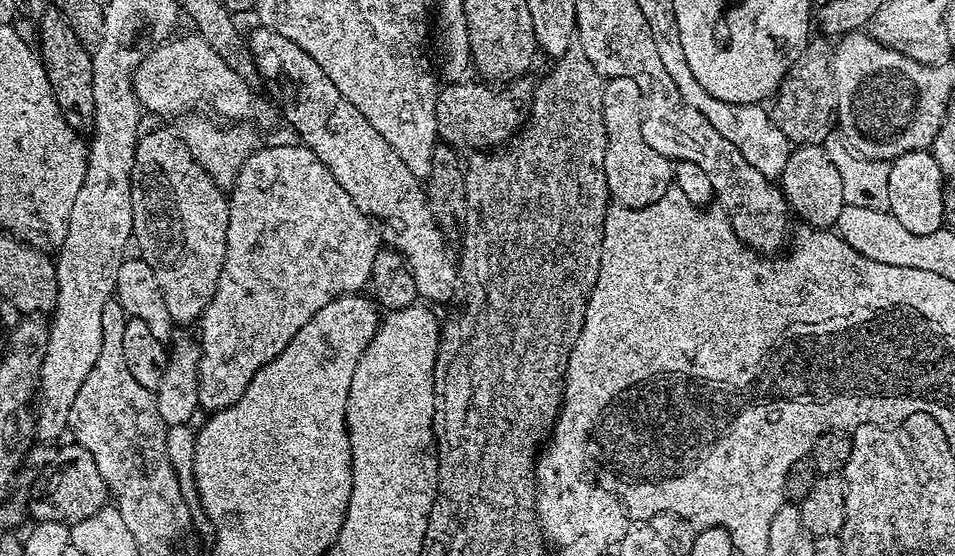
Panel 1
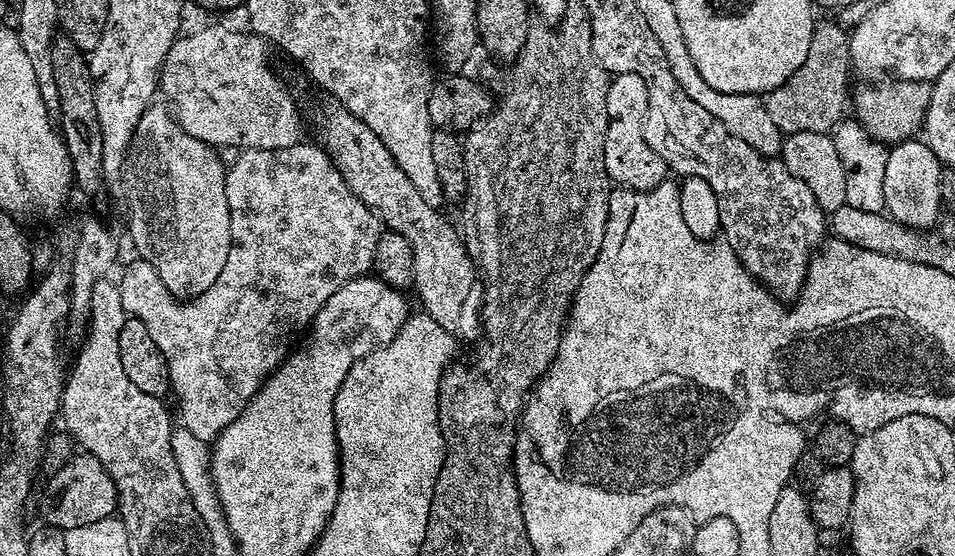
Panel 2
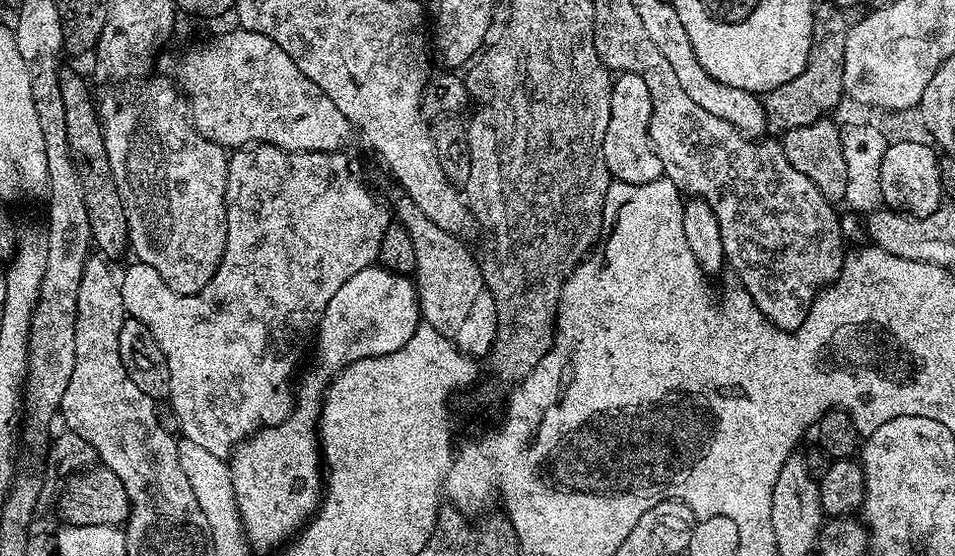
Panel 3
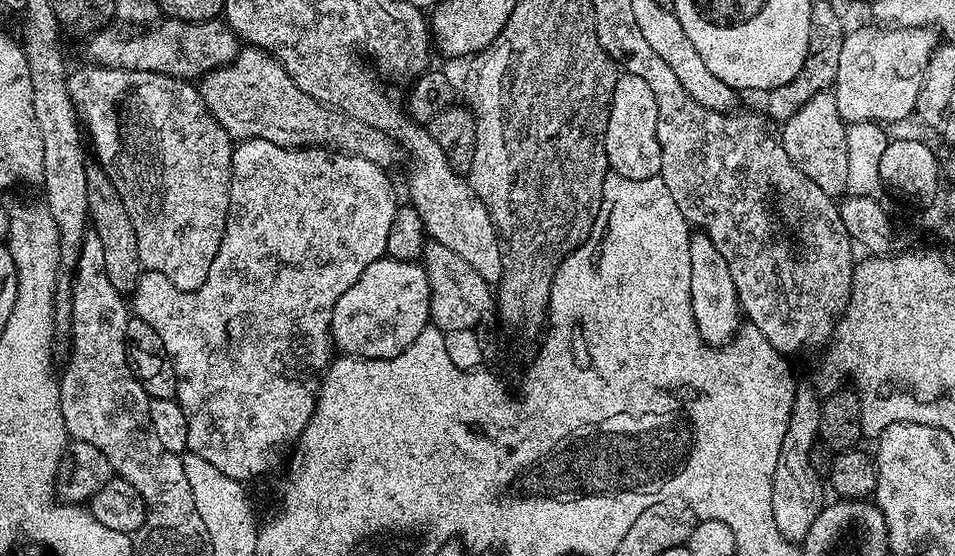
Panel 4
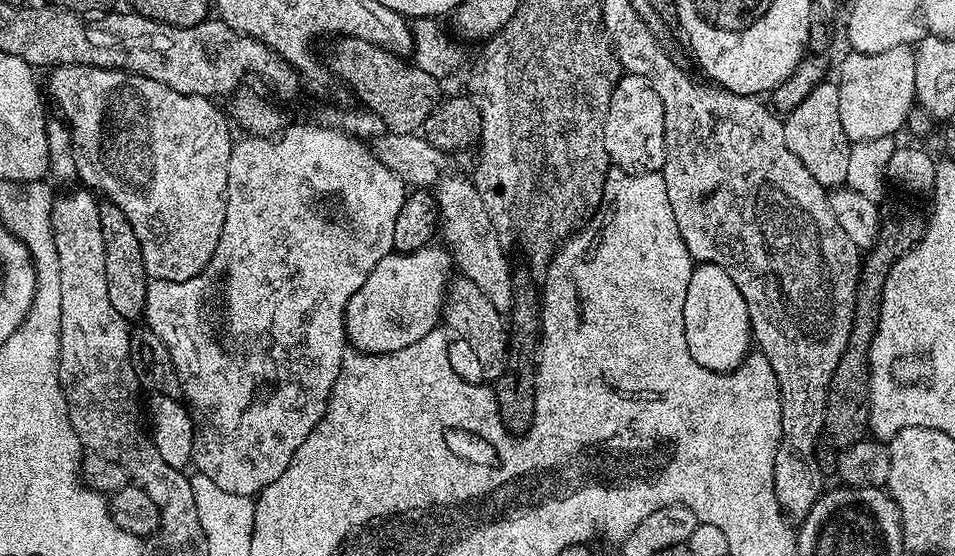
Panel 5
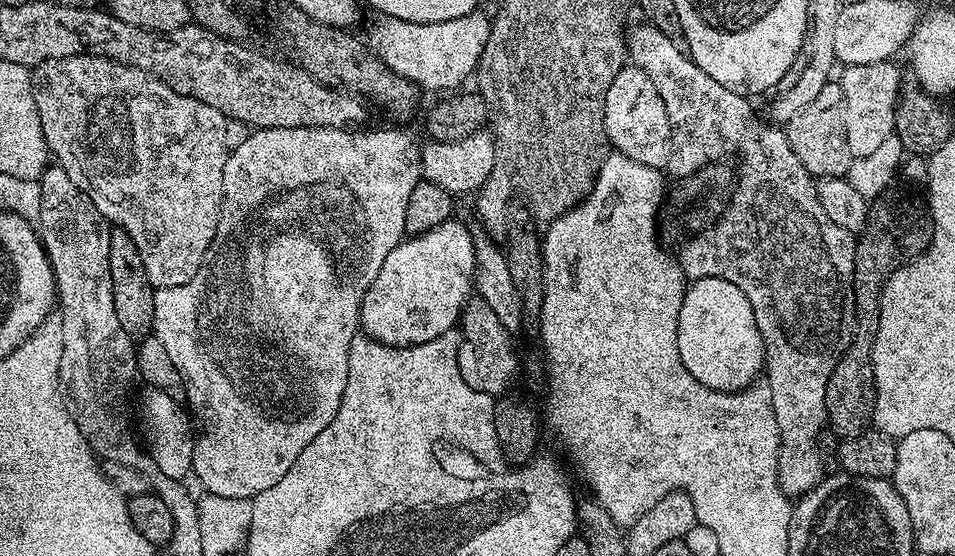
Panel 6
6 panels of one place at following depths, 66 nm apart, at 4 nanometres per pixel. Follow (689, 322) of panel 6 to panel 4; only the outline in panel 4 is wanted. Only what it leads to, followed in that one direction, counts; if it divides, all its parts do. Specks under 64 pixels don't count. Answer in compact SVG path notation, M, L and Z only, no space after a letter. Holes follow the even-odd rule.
M696 235L690 239L690 306L704 343L723 346L735 337L742 323L740 299L736 293L734 278L730 278L730 266L726 266L726 258L718 254L708 236Z

